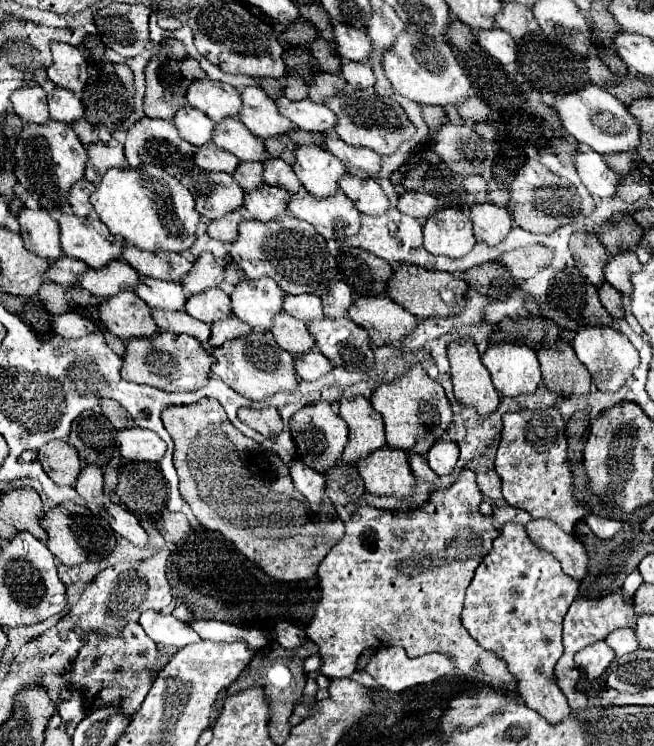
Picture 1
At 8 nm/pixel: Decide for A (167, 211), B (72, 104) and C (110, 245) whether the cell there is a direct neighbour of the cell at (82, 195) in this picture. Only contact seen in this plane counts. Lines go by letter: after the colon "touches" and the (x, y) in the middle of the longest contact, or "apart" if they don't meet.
A: touches (90, 201)
B: apart
C: touches (80, 215)

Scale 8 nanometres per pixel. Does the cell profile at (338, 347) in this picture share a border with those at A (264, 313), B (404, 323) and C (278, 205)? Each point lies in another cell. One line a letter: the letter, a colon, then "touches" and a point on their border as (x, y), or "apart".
A: apart
B: touches (362, 328)
C: apart

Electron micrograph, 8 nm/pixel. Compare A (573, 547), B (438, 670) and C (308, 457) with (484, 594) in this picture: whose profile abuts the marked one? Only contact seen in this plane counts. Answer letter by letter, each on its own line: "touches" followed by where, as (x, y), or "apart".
A: touches (549, 553)
B: apart
C: apart

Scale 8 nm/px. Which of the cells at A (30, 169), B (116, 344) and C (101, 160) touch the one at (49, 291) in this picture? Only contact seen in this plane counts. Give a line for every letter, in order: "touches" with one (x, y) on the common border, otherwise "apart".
A: apart
B: apart
C: apart

